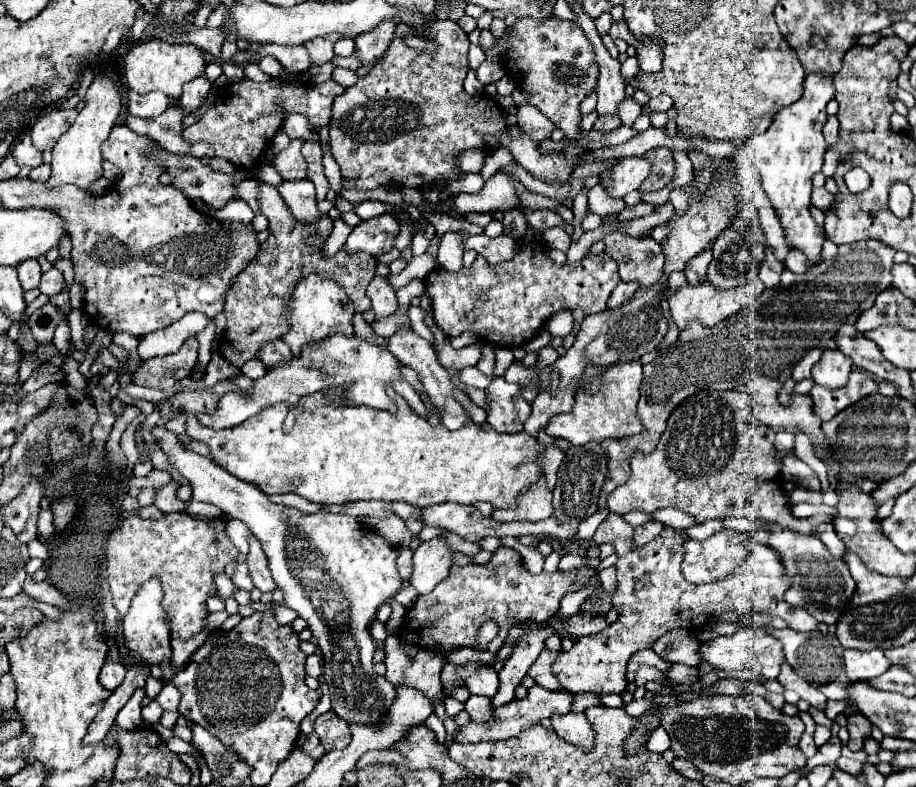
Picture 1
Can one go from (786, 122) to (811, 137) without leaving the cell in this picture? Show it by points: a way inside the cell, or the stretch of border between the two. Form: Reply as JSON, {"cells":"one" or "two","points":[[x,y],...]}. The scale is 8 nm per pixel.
{"cells":"one","points":[[799,129]]}

